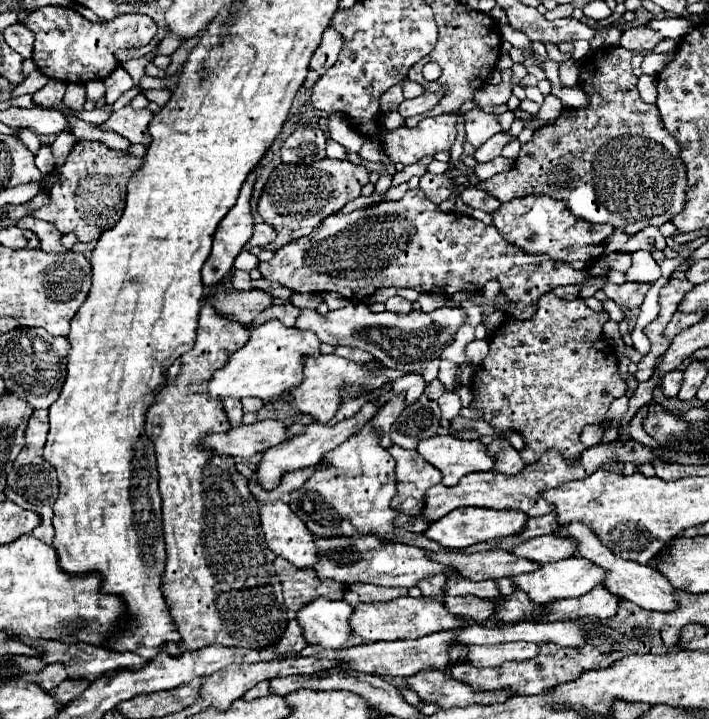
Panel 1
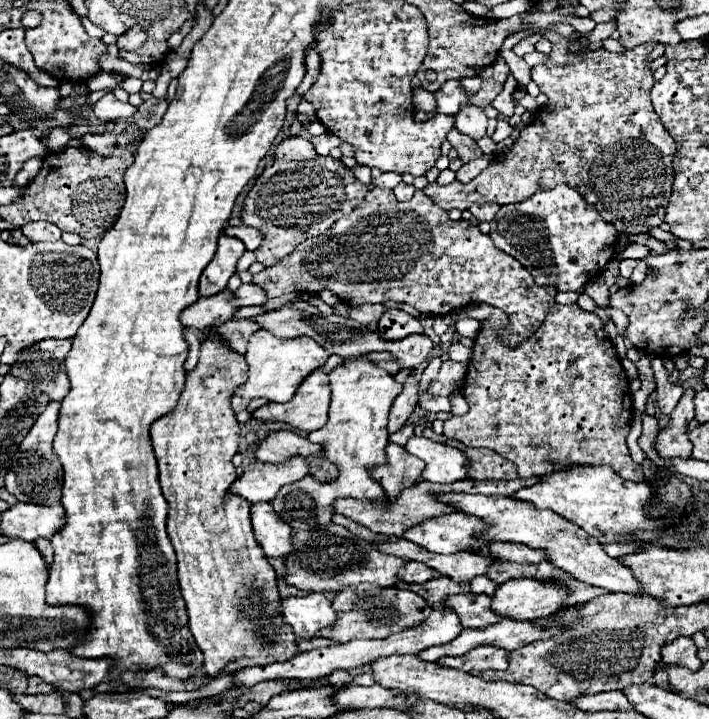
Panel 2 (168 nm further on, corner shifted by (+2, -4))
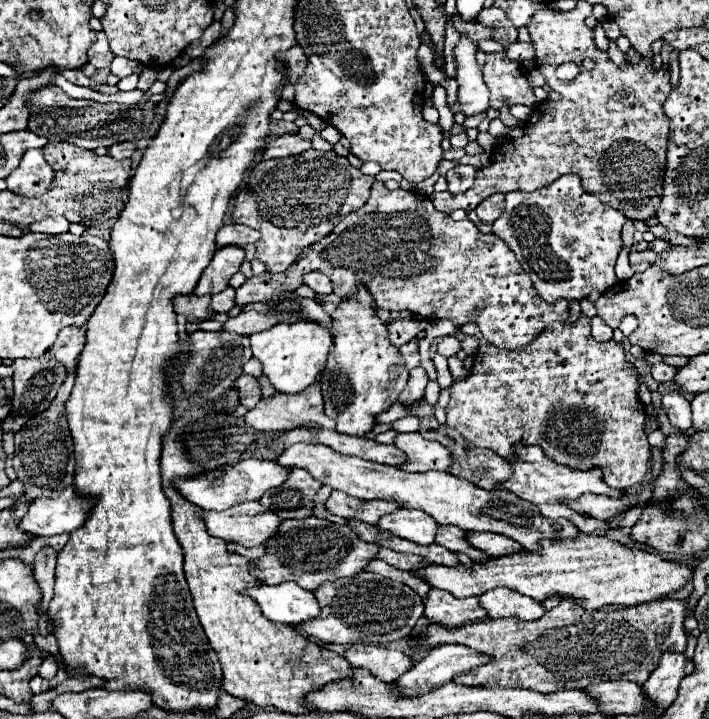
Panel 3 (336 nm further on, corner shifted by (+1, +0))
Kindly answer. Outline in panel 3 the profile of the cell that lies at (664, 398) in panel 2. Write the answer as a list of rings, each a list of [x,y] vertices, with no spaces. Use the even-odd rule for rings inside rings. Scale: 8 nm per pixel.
[[[664,393],[662,395],[662,407],[670,419],[670,423],[678,431],[688,431],[692,427],[690,419],[690,403],[684,395],[680,393]]]

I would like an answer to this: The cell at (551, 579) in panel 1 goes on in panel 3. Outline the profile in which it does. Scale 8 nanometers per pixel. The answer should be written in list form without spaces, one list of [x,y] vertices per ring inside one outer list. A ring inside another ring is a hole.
[[[498,587],[478,597],[480,605],[488,611],[488,617],[516,617],[522,621],[534,621],[544,615],[544,607],[526,595],[520,595],[512,589]]]

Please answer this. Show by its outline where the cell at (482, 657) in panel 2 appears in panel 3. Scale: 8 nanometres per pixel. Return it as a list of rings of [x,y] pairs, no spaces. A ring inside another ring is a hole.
[[[442,645],[430,651],[424,659],[414,663],[396,683],[402,695],[422,695],[430,689],[452,681],[454,675],[466,673],[480,663],[488,663],[486,655],[476,653],[464,645]]]

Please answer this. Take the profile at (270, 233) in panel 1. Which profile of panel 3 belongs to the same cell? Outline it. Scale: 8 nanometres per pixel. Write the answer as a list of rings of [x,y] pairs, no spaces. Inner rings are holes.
[[[224,225],[216,233],[216,247],[228,247],[228,245],[246,245],[246,243],[256,243],[260,239],[260,233],[246,227],[246,225]]]

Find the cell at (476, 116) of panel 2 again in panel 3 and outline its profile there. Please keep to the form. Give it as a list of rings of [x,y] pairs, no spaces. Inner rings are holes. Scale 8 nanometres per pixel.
[[[460,37],[454,47],[454,61],[456,61],[456,81],[458,81],[458,101],[460,109],[466,117],[478,115],[480,111],[488,109],[490,91],[482,79],[482,69],[476,61],[478,45],[468,39]]]

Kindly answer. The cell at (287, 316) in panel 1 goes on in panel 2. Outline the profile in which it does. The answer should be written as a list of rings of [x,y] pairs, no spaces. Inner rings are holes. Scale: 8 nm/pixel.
[[[231,319],[227,323],[223,323],[221,327],[217,327],[215,331],[237,351],[237,353],[245,353],[247,349],[247,341],[251,337],[251,333],[259,331],[261,327],[251,321],[251,319]]]

